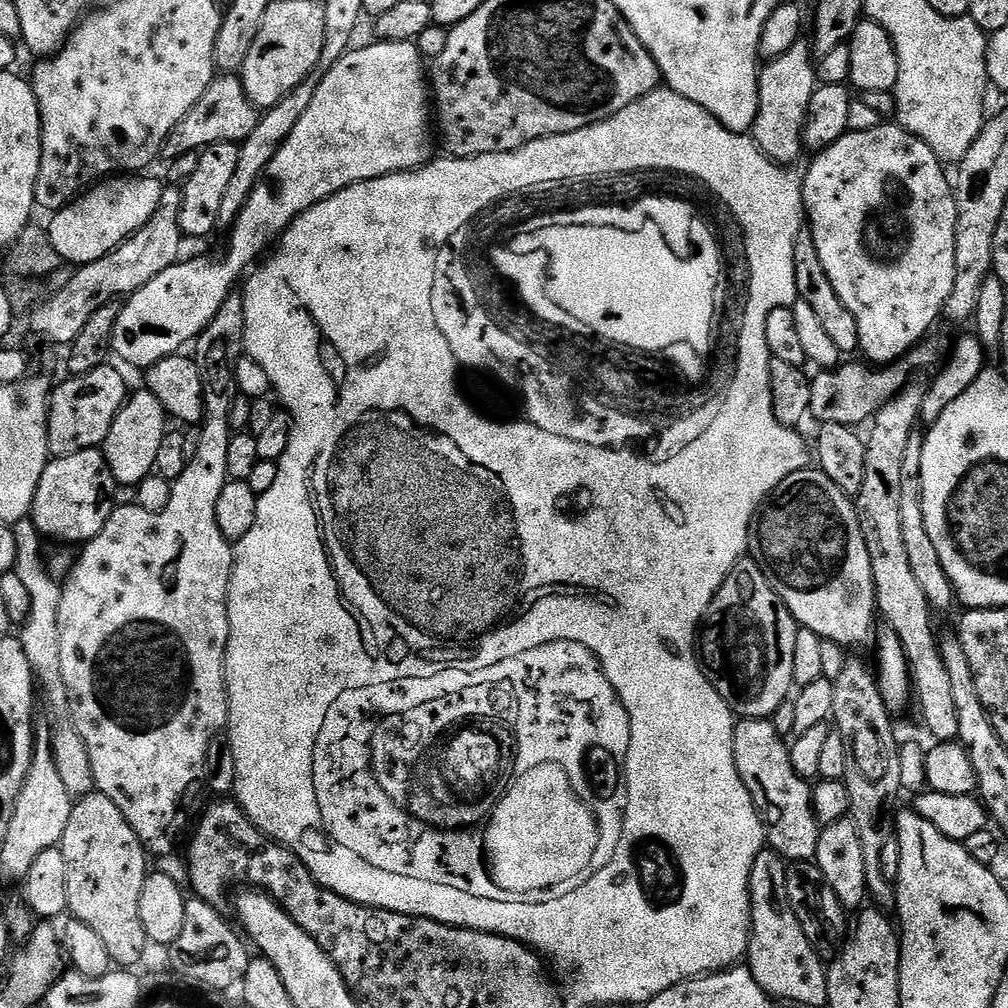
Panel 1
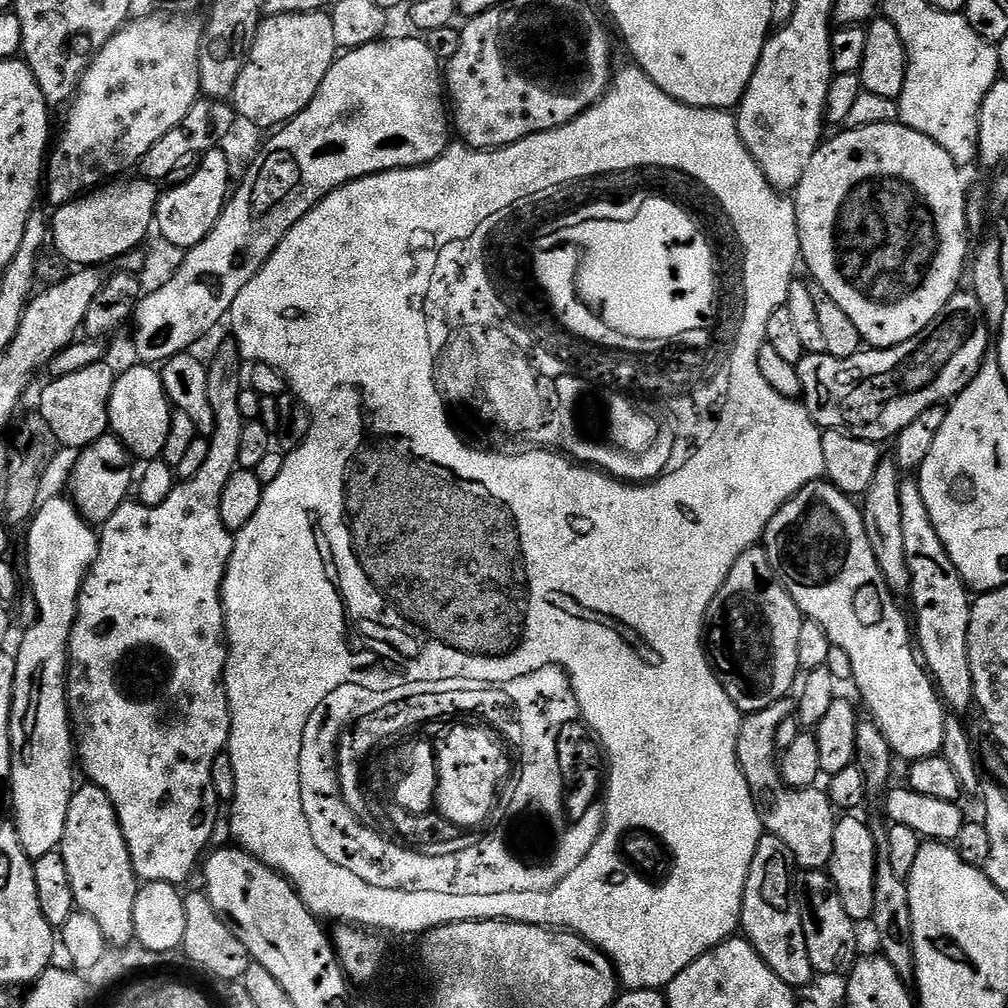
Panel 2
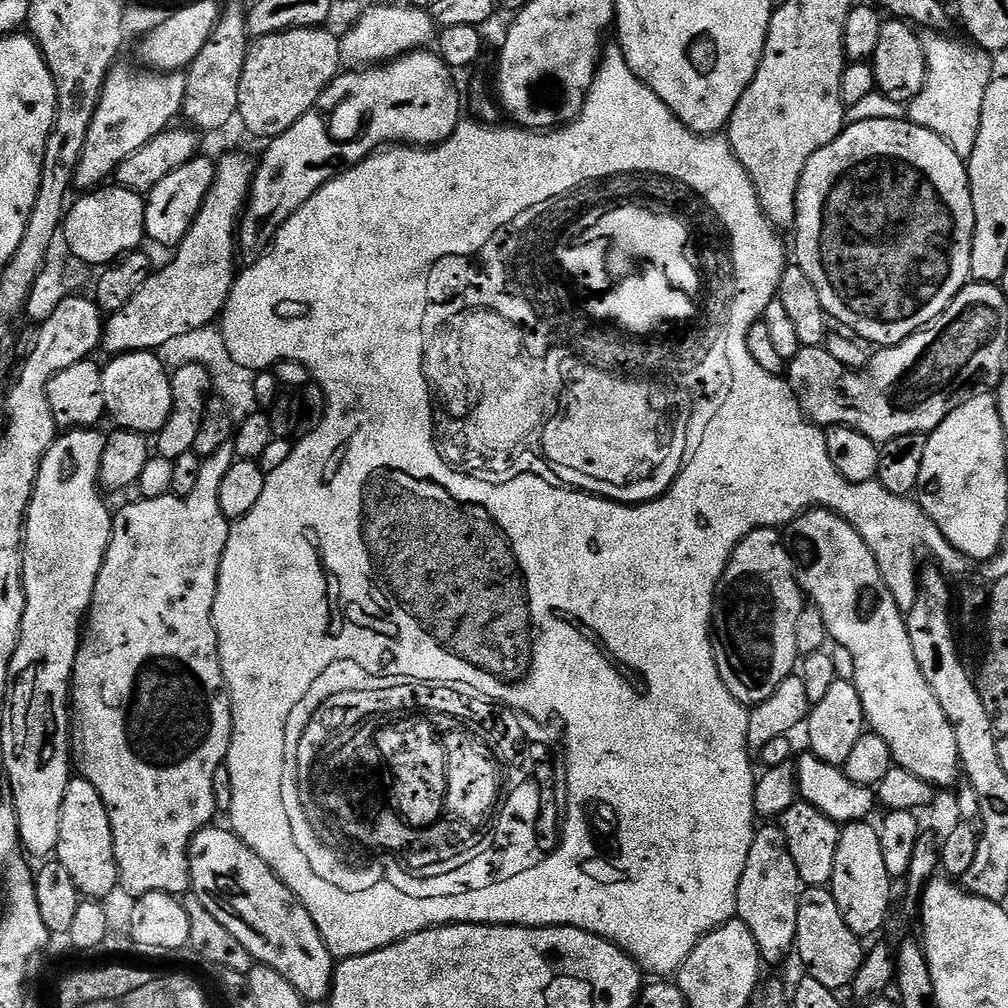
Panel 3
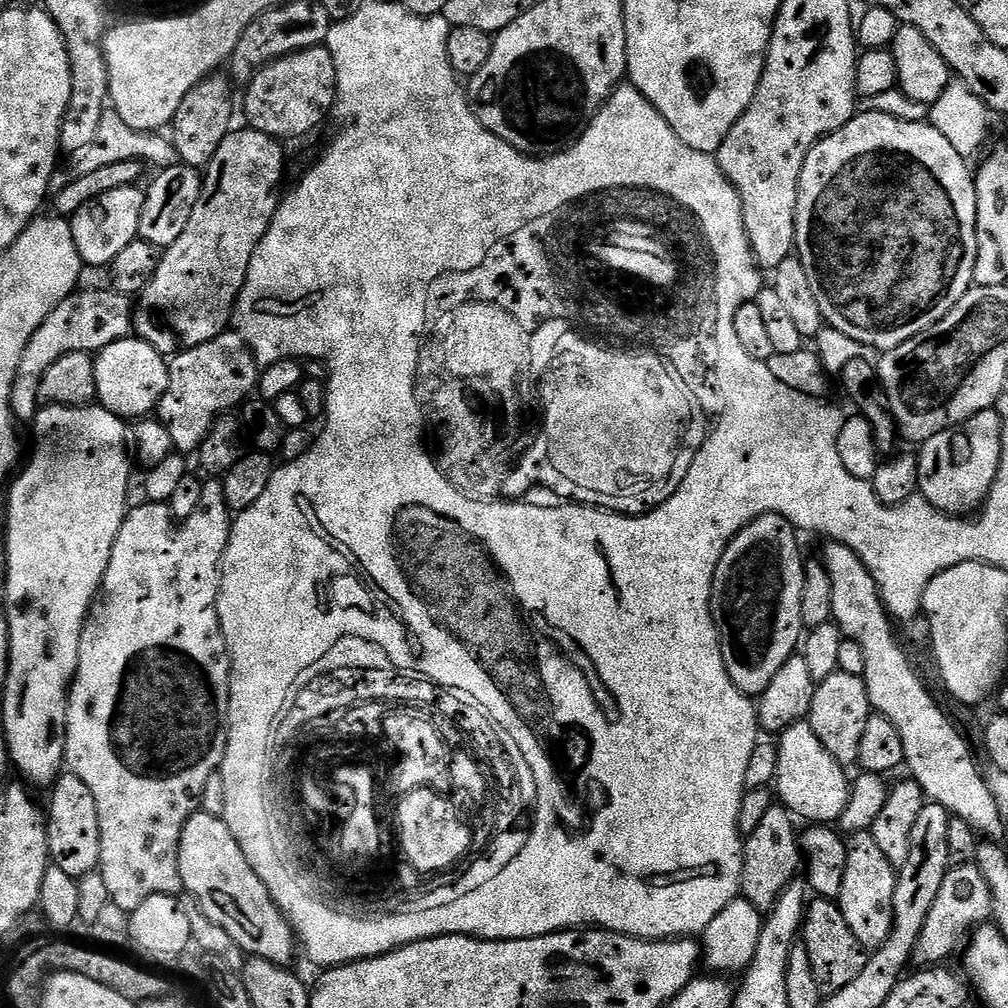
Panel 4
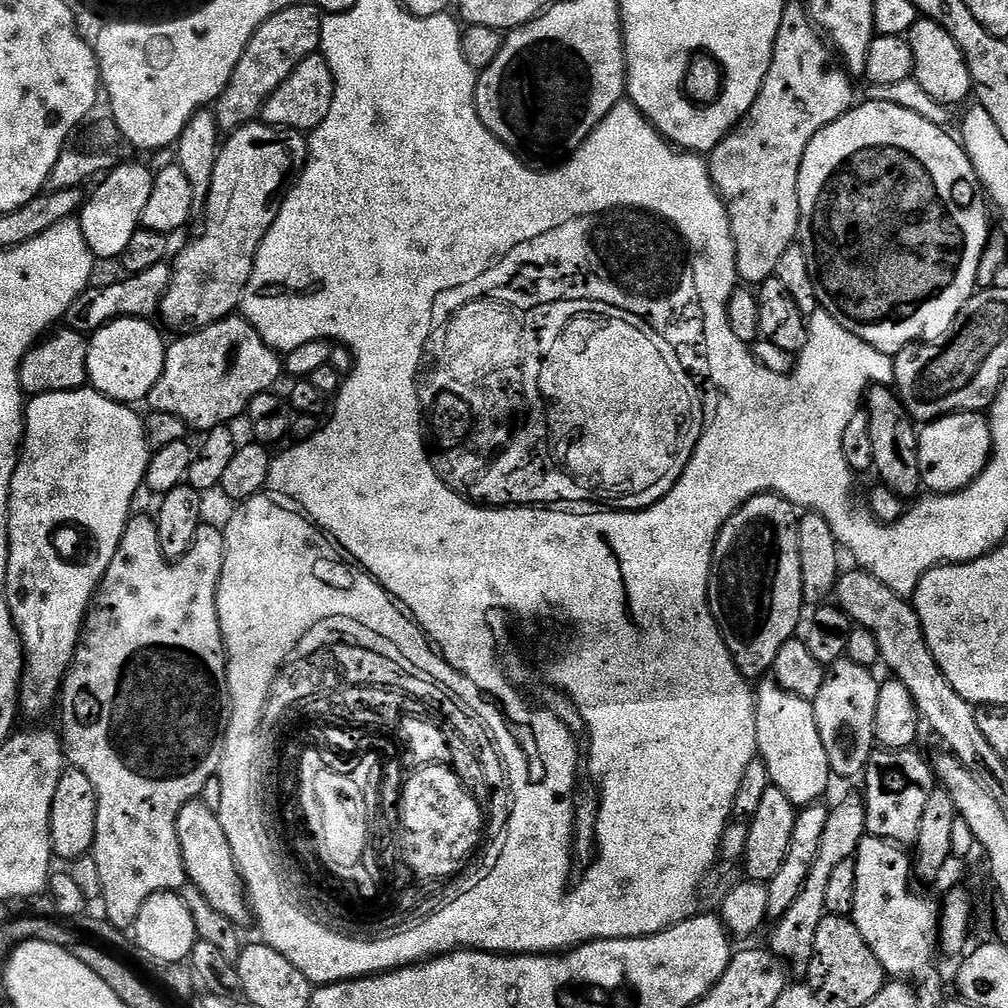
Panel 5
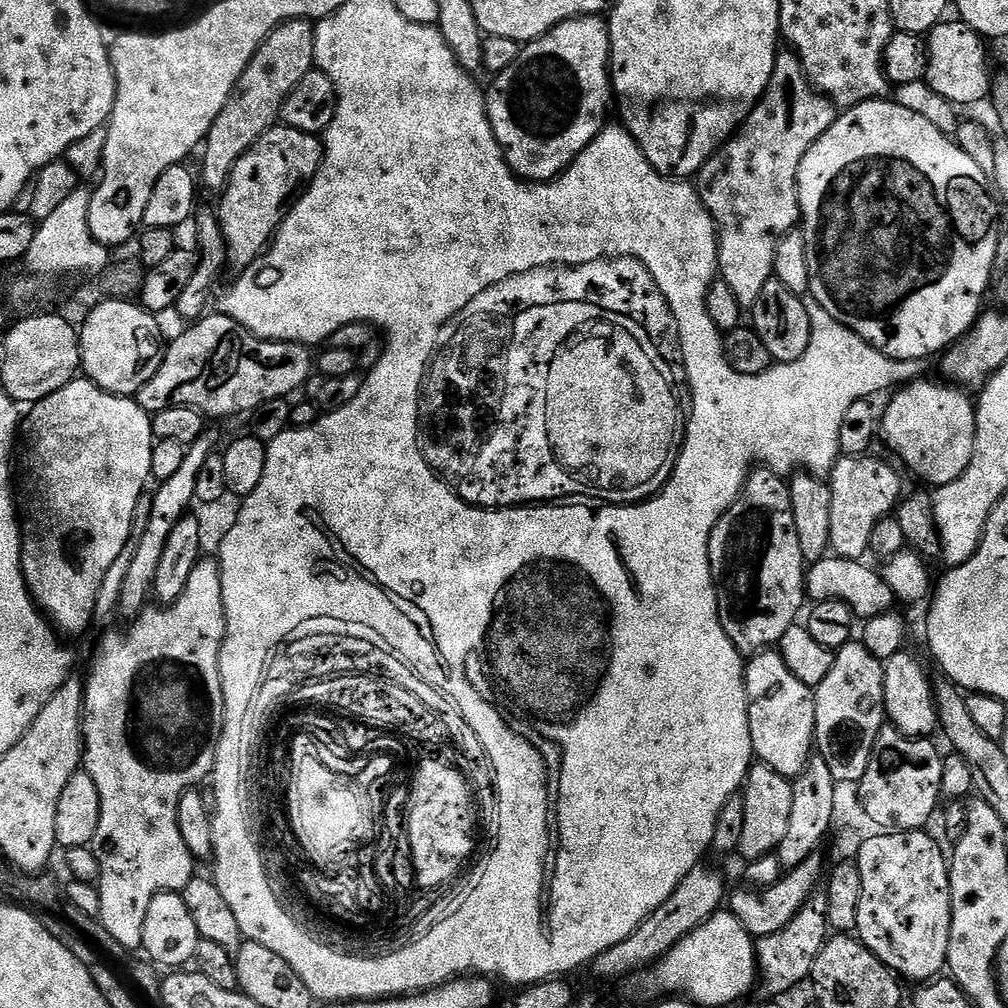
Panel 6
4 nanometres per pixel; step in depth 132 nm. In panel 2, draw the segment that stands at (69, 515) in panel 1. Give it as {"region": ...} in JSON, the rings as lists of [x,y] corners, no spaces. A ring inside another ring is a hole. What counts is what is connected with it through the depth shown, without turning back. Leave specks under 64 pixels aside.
{"region":[[[105,434],[89,448],[79,453],[72,468],[72,493],[70,499],[81,516],[93,526],[102,526],[129,499],[134,488],[133,457],[122,441],[114,434]]]}

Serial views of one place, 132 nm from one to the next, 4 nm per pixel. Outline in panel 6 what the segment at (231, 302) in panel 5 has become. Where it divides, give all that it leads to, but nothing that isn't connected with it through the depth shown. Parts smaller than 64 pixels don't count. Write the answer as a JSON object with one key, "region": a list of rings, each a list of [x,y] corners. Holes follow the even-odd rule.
{"region":[[[271,128],[234,166],[228,184],[219,197],[218,215],[222,234],[228,243],[228,264],[233,273],[246,271],[272,243],[290,205],[318,174],[324,161],[324,146],[319,135],[297,128]]]}

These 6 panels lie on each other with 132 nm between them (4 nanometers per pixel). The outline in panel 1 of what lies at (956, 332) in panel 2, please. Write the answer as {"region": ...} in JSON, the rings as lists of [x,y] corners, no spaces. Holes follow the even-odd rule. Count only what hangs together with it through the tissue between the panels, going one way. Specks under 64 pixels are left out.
{"region":[[[929,334],[899,362],[887,366],[869,366],[841,363],[835,368],[820,370],[811,377],[812,411],[820,424],[846,424],[849,426],[867,425],[883,408],[884,403],[892,399],[905,384],[909,383],[911,372],[920,372],[923,368],[935,369],[948,357],[954,343],[953,337]]]}

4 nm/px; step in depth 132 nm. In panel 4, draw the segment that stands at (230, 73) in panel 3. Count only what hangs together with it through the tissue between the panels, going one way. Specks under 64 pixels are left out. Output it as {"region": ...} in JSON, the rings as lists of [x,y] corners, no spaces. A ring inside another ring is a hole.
{"region":[[[213,74],[207,76],[198,86],[194,86],[194,90],[190,90],[190,94],[182,100],[182,106],[178,108],[178,114],[170,125],[171,142],[178,150],[180,163],[197,170],[207,169],[218,146],[222,146],[222,138],[226,138],[233,131],[231,87],[233,85],[227,75]]]}

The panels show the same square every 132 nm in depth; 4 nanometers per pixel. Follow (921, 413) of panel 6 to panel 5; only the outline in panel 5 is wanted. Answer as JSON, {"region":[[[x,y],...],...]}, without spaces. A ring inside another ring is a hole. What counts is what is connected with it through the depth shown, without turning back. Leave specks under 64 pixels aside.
{"region":[[[954,412],[925,423],[918,432],[918,462],[923,487],[932,494],[960,492],[982,474],[992,459],[992,431],[988,416],[979,412]]]}

